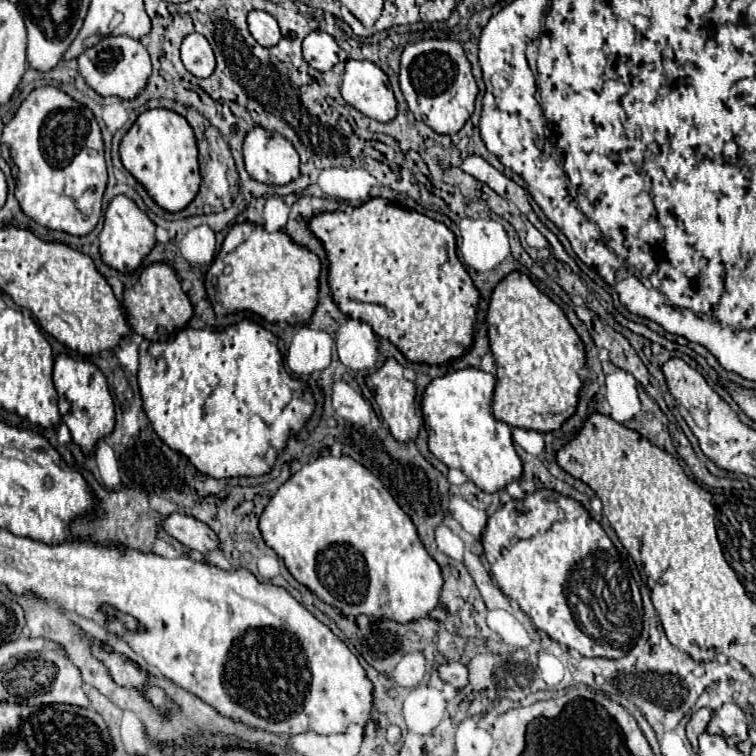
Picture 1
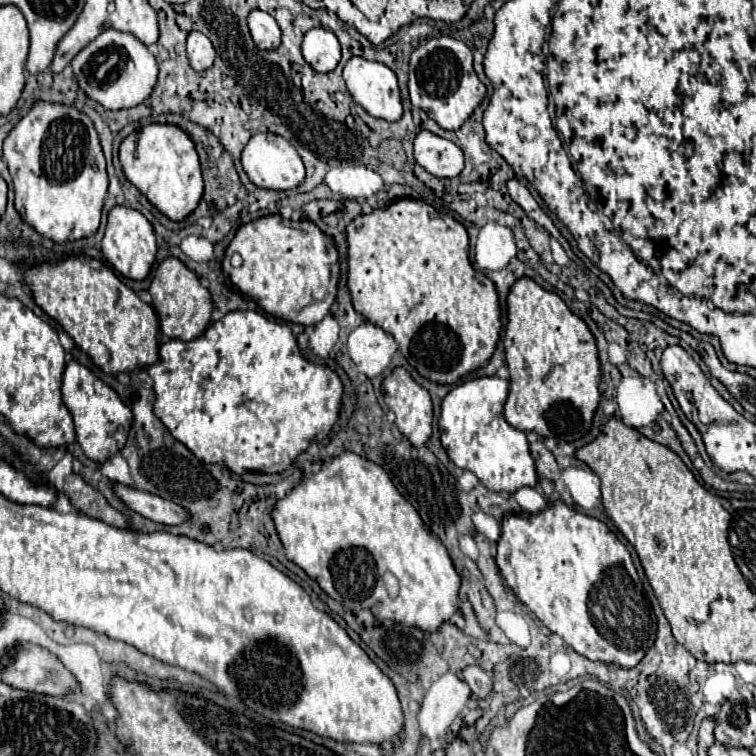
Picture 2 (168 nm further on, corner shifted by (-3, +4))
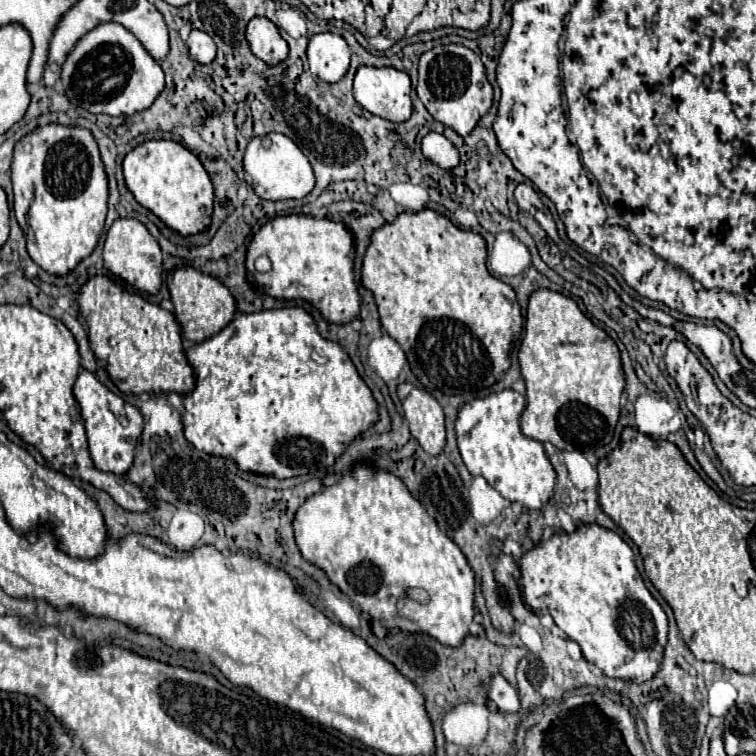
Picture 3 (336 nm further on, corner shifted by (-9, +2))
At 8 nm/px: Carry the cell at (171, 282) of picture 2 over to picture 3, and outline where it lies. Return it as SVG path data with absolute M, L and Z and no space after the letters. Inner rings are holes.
M178 268L168 278L168 290L176 306L174 314L182 326L182 334L186 340L192 342L208 340L210 336L218 334L236 314L236 298L230 294L230 290L220 280L206 276L194 268Z

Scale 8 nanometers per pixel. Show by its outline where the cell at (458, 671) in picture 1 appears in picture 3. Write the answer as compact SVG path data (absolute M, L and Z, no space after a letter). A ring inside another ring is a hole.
M502 676L492 678L492 684L490 684L490 700L502 712L518 712L520 710L520 698L518 698L516 688L512 688Z

